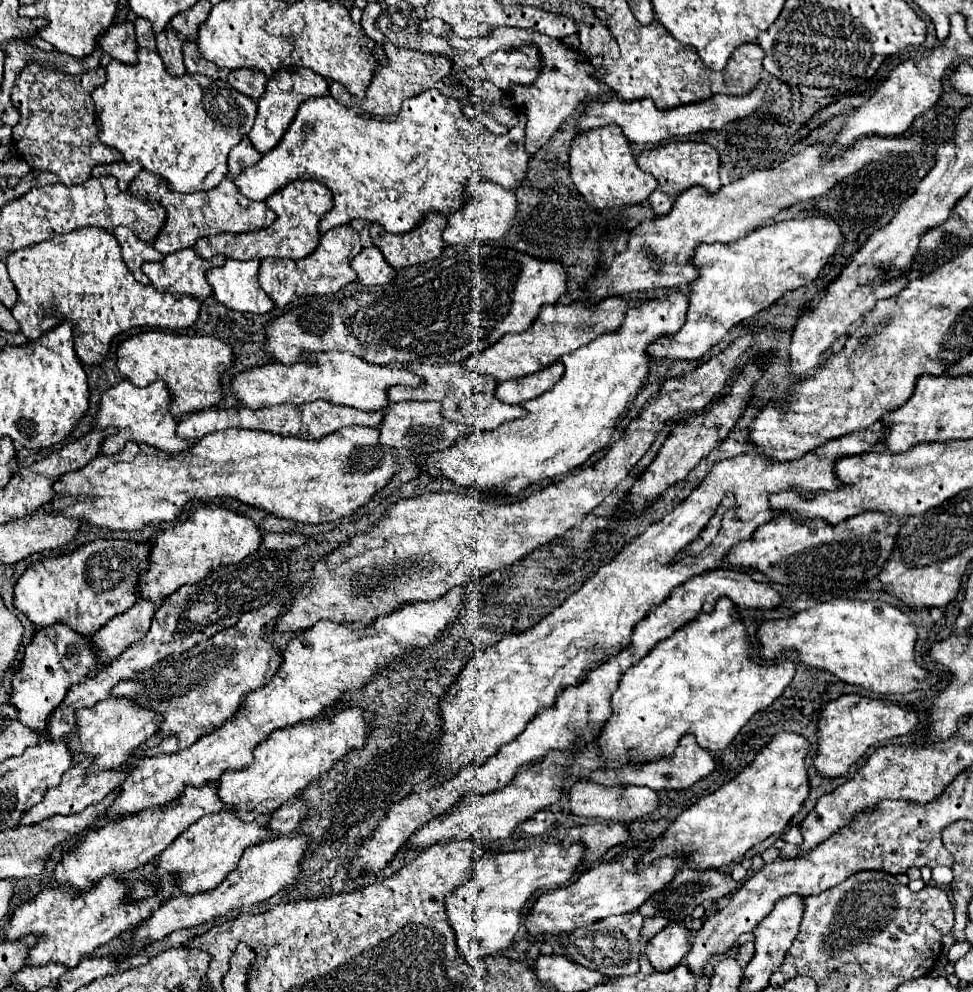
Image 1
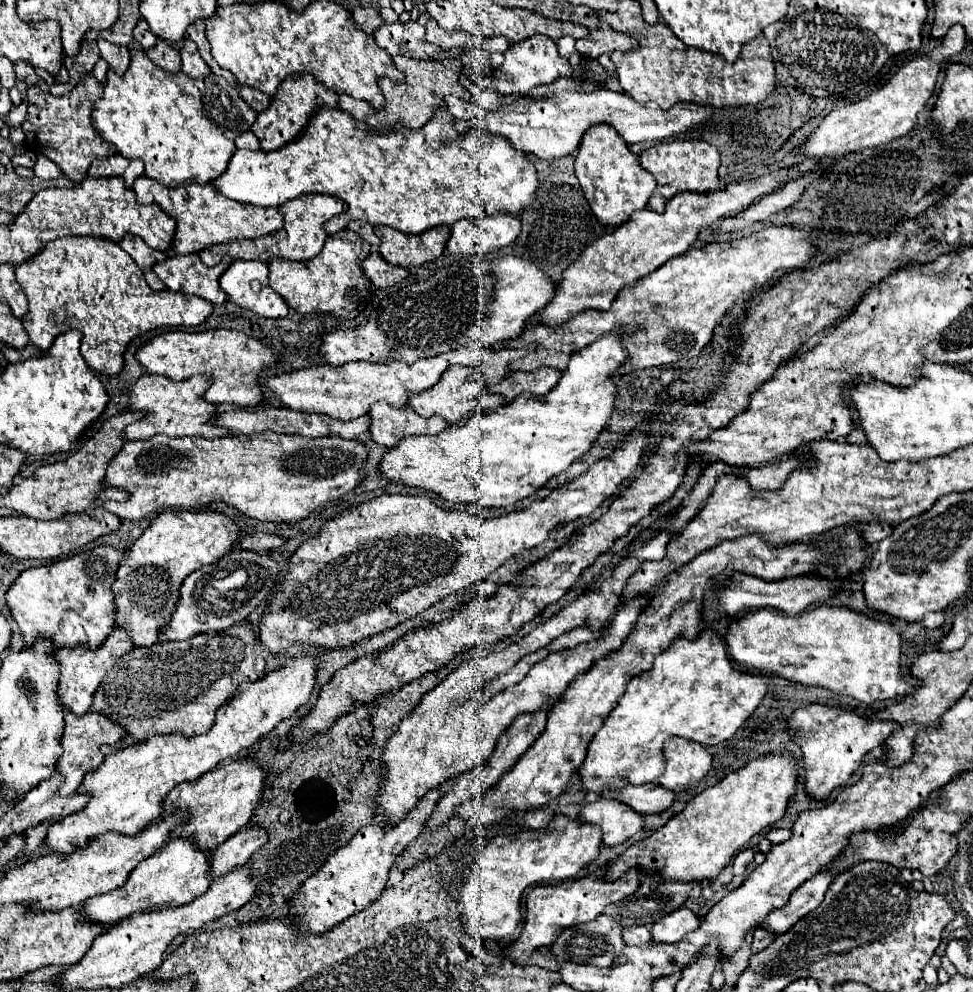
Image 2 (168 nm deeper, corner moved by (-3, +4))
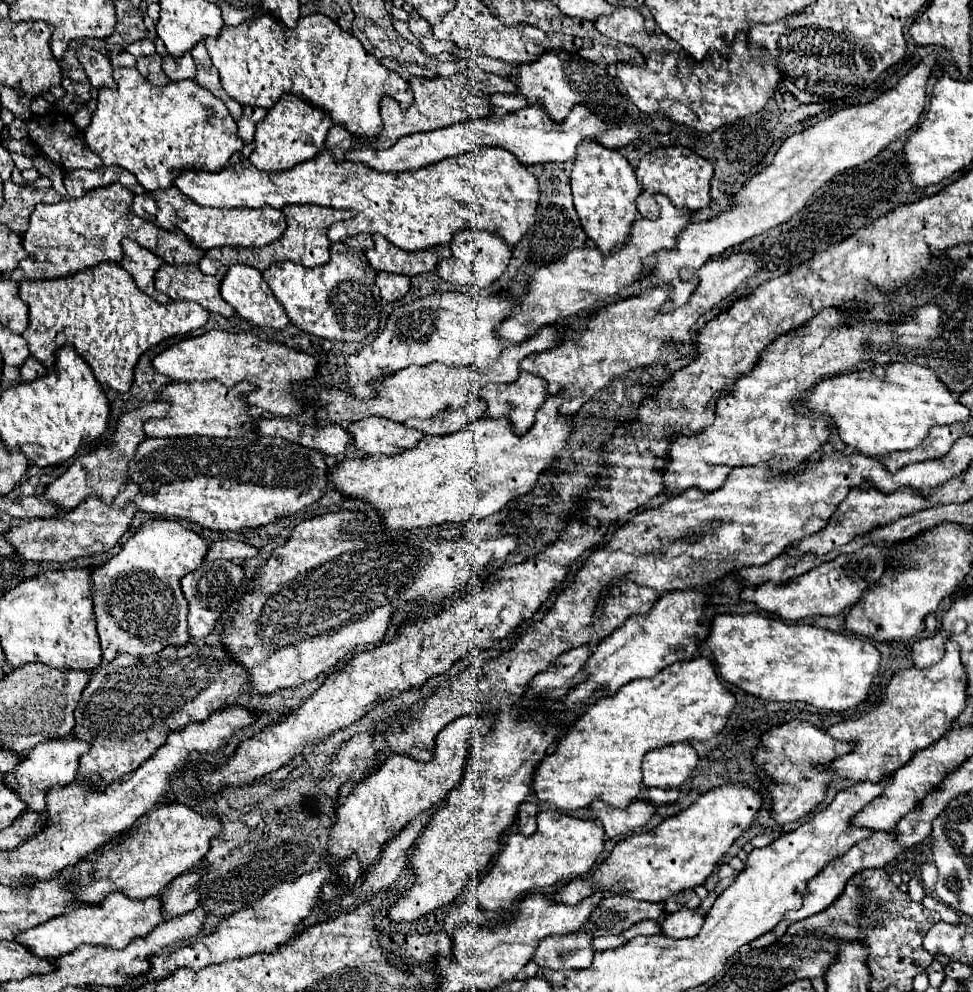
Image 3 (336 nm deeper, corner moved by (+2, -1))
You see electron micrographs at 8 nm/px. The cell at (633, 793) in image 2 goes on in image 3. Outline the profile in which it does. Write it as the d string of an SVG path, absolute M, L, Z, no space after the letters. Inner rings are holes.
M646 788L644 790L644 798L654 804L654 806L664 806L664 804L672 804L678 798L678 788L668 788L668 790L660 790L660 788Z

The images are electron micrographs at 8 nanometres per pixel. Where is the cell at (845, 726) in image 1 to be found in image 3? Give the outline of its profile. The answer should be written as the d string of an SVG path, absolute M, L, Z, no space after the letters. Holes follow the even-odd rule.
M800 718L786 722L782 726L770 728L762 736L762 746L758 748L754 760L762 768L762 772L776 782L776 784L770 784L770 794L774 800L774 806L772 806L774 820L780 826L784 826L816 810L816 806L824 802L828 786L834 778L834 774L830 770L822 770L822 766L832 764L836 758L852 750L854 746L850 742L838 742L832 736L828 736L822 728Z

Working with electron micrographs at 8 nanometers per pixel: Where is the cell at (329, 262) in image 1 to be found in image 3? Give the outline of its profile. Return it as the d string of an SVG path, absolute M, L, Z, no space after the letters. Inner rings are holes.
M334 242L330 248L330 260L322 266L304 268L304 272L300 272L300 264L276 262L270 264L262 276L276 300L284 306L290 322L304 332L326 340L360 342L378 328L382 300L380 290L374 284L374 270L362 248Z

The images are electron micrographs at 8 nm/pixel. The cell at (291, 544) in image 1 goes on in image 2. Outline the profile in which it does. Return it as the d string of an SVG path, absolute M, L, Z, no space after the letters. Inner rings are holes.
M253 533L253 535L243 535L239 541L237 541L237 547L239 549L247 549L247 551L257 551L257 553L263 553L263 551L271 551L271 549L277 549L283 545L283 537L277 537L277 535L269 535L269 533Z

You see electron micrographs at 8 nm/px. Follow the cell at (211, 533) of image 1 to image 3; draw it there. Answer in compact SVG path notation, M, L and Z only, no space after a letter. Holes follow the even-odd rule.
M150 520L136 530L136 534L122 546L122 550L116 556L112 556L104 566L94 570L94 614L98 624L98 636L102 642L102 652L108 662L122 652L132 656L150 656L158 654L164 646L182 646L190 642L186 622L188 602L182 596L180 578L202 564L202 560L208 554L208 548L208 542L200 534L184 528L176 520Z

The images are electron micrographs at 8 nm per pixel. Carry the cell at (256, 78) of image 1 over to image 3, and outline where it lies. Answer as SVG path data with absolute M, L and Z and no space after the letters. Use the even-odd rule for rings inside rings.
M244 106L244 112L242 112L240 120L236 122L238 124L238 136L244 142L252 142L254 140L254 128L256 128L256 124L264 116L266 116L266 108L260 108L260 106Z

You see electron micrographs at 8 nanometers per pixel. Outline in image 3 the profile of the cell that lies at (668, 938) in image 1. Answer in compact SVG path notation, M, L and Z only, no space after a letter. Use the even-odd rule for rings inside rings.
M678 910L672 914L666 914L664 922L660 924L660 930L668 938L692 938L704 924L704 912L700 910Z

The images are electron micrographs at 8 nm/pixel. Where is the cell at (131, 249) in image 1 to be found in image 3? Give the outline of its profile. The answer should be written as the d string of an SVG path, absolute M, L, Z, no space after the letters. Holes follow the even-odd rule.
M122 240L122 250L124 250L124 258L120 260L120 266L128 270L128 274L136 280L138 288L156 302L168 304L168 296L154 288L154 274L164 264L164 260L158 258L154 252L142 248L134 240Z

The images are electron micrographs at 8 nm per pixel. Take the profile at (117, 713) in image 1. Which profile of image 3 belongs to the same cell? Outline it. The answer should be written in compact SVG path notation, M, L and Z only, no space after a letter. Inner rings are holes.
M74 736L46 740L46 744L38 744L30 750L30 754L24 758L24 762L6 778L6 784L10 784L14 790L18 790L18 794L22 796L22 800L26 802L26 806L30 810L44 812L46 810L46 796L48 796L50 786L54 786L54 784L60 784L60 786L72 784L76 780L80 756L86 754L90 748L92 748L90 742L82 742Z

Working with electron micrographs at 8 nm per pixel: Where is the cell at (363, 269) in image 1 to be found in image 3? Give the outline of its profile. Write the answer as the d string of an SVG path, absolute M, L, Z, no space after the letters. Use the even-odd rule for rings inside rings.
M378 272L378 274L376 274L376 286L380 288L384 300L394 302L394 300L402 298L402 296L408 292L408 288L410 288L410 276Z

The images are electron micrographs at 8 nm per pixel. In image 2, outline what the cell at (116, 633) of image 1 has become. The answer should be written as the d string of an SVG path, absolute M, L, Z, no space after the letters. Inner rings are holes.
M119 627L113 629L113 633L107 637L107 641L95 649L95 651L89 651L89 649L57 649L53 653L53 661L59 663L59 685L57 685L57 693L59 693L59 701L63 707L67 707L73 715L85 715L91 707L91 701L93 701L93 693L95 689L99 687L101 679L105 677L107 669L111 669L115 665L115 661L125 655L127 651L131 651L133 645L129 641L129 637L125 635L125 631Z

